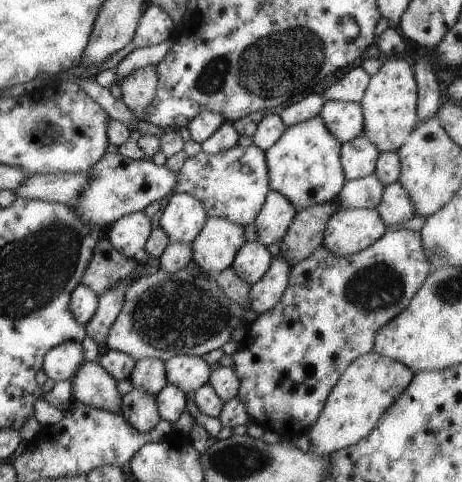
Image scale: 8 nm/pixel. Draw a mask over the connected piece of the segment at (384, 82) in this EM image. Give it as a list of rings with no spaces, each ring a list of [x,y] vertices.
[[[390,57],[390,60],[380,67],[375,75],[371,76],[367,89],[359,102],[363,112],[363,133],[381,152],[396,151],[406,142],[407,136],[417,125],[417,84],[413,67],[402,57]]]

